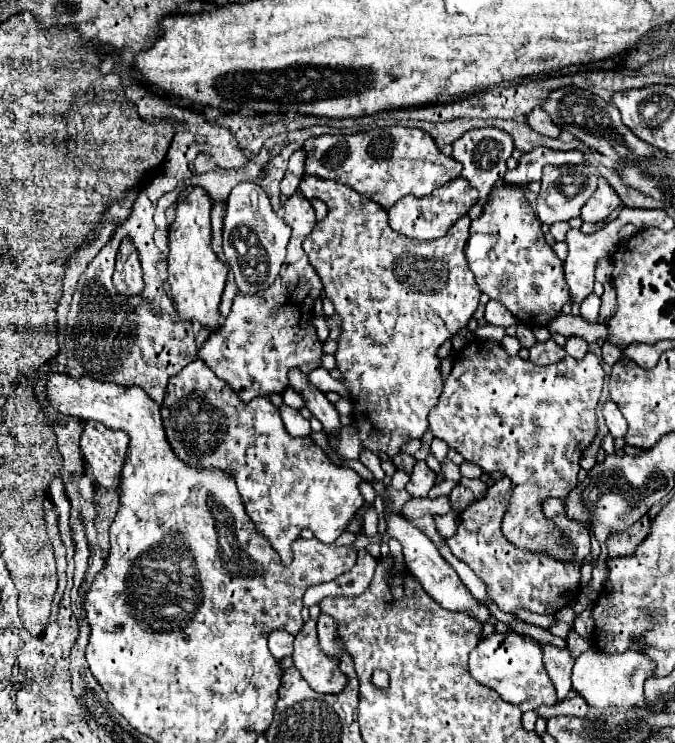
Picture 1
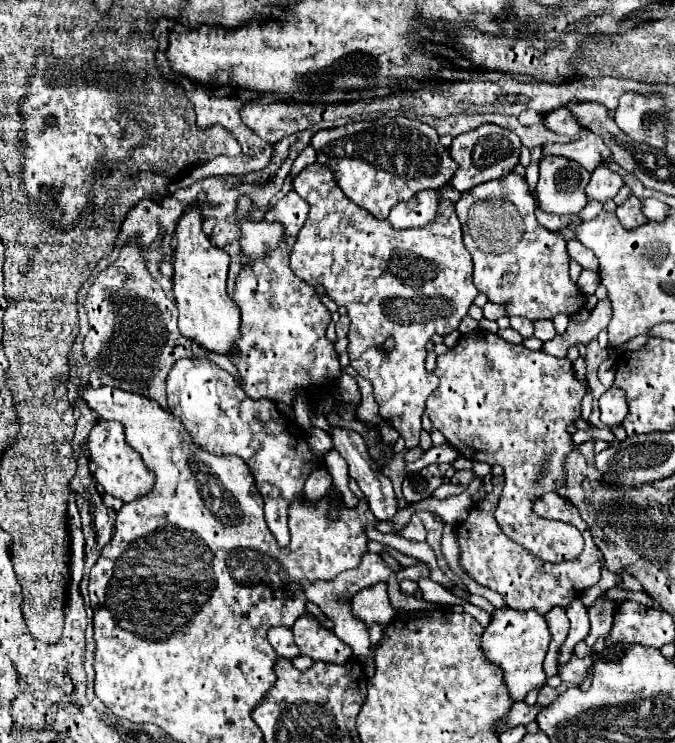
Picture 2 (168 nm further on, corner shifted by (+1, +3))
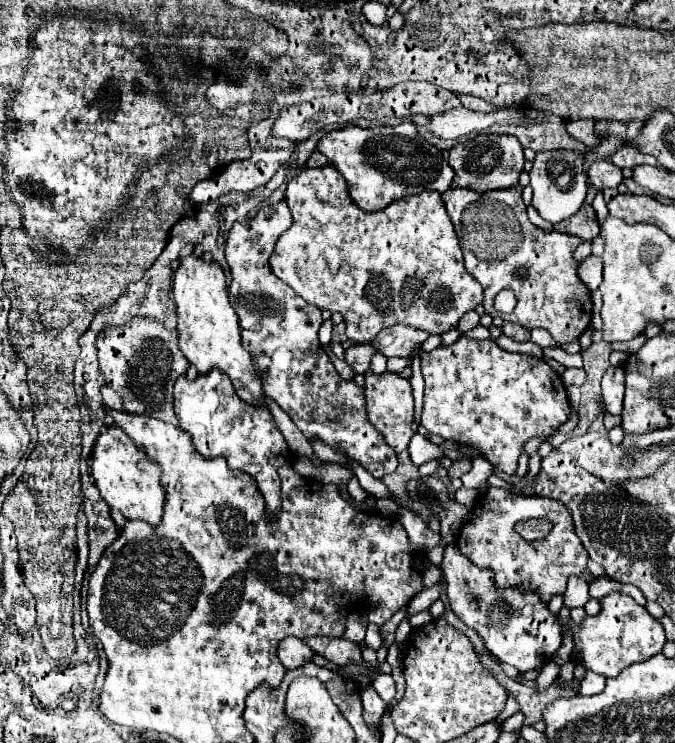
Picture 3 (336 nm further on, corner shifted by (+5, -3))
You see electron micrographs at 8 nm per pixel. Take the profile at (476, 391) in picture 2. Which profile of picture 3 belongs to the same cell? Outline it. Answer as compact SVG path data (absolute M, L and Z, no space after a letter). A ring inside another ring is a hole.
M463 336L451 346L421 352L421 374L425 380L421 426L445 440L475 446L507 476L515 474L523 444L533 436L551 436L571 412L559 374L543 358L501 350L493 340L479 342ZM453 390L459 392L459 400L451 396ZM473 390L481 394L475 398Z

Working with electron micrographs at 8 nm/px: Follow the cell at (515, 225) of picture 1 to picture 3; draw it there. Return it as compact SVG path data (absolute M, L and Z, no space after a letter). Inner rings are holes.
M513 186L513 190L493 190L493 194L473 194L473 190L449 188L441 198L459 236L465 268L483 286L483 306L487 314L517 322L527 330L543 328L559 346L573 342L591 326L591 292L579 278L579 262L573 258L575 248L583 240L533 226L521 200L521 186ZM519 266L527 268L527 278L513 276ZM503 288L511 288L517 298L517 306L511 314L501 314L493 308L493 300Z

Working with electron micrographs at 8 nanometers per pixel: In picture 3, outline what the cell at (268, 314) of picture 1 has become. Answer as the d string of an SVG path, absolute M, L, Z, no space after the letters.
M285 202L263 206L253 218L235 222L227 244L225 260L231 268L233 282L229 300L239 316L243 348L251 354L255 368L261 372L265 396L275 400L311 442L313 438L345 452L347 458L359 462L375 478L383 478L397 468L397 454L385 446L365 414L365 396L351 380L343 380L329 354L323 350L317 332L323 322L321 312L307 304L293 288L281 282L271 266L269 256L281 232L293 222Z

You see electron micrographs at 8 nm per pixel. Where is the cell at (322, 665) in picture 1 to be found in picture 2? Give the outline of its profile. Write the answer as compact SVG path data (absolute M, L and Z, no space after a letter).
M303 614L291 630L295 634L295 644L299 646L301 654L313 658L315 662L345 664L353 652L333 634L333 630L323 628L313 614Z

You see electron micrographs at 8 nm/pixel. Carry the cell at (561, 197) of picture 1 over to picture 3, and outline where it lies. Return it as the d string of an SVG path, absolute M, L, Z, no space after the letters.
M545 150L535 156L529 178L533 188L533 208L541 218L555 224L573 216L581 208L587 192L587 176L583 164L585 156L577 150Z

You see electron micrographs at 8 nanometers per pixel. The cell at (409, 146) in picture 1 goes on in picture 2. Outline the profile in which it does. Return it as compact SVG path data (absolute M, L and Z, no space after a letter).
M395 116L395 118L385 118L385 120L371 120L371 122L353 122L341 128L331 128L331 130L319 130L311 138L311 146L317 152L317 162L327 166L343 194L371 212L375 218L385 220L389 216L389 210L403 200L411 200L417 192L427 190L427 188L441 188L445 186L455 170L457 162L449 156L447 148L439 144L437 132L417 120L409 120L405 116Z

